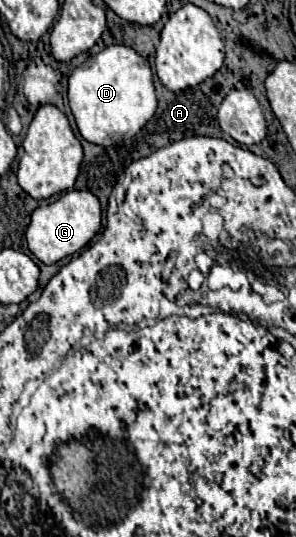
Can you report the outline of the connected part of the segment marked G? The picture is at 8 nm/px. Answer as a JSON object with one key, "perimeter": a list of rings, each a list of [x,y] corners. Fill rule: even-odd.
{"perimeter":[[[67,191],[59,199],[43,203],[33,211],[25,237],[29,251],[45,265],[51,265],[63,257],[81,251],[97,235],[99,229],[101,229],[99,199],[91,191]]]}

